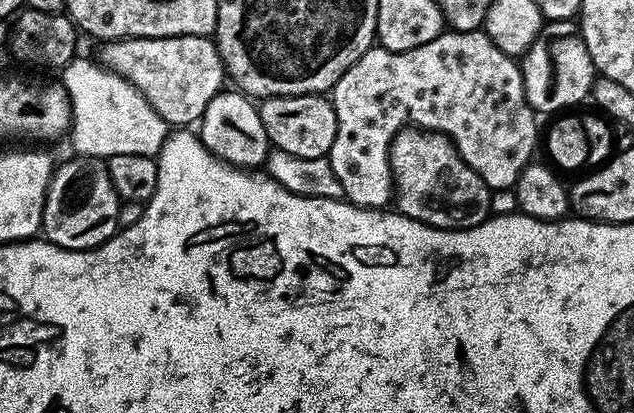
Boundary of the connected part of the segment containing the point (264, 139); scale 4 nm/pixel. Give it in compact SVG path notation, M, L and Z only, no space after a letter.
M239 89L219 91L214 101L206 105L204 115L198 120L198 134L212 155L226 160L233 167L260 169L267 164L270 144L266 125L262 125L260 108Z

